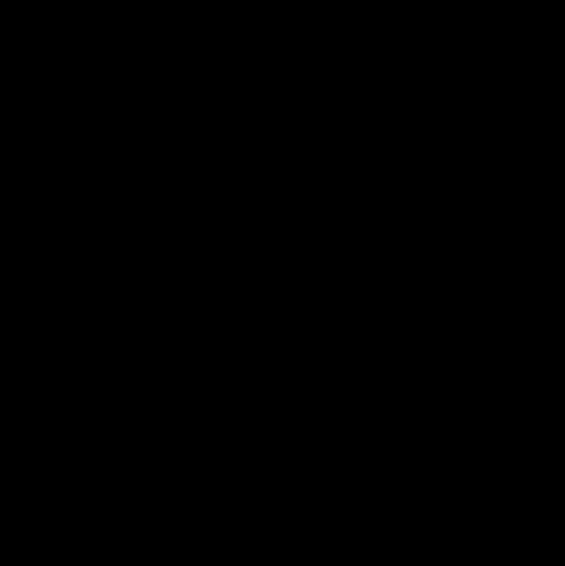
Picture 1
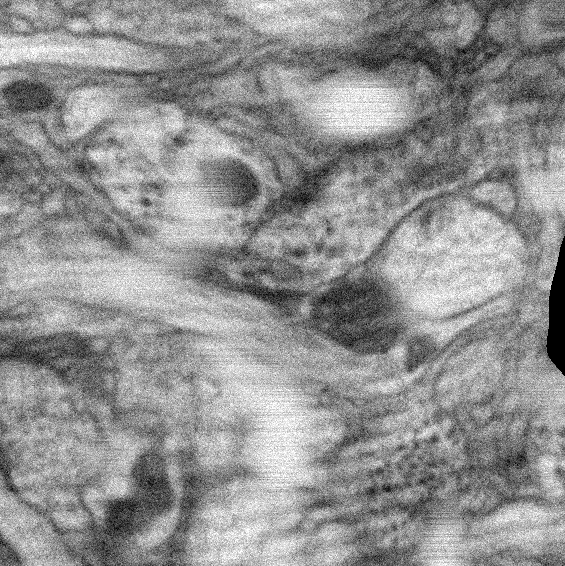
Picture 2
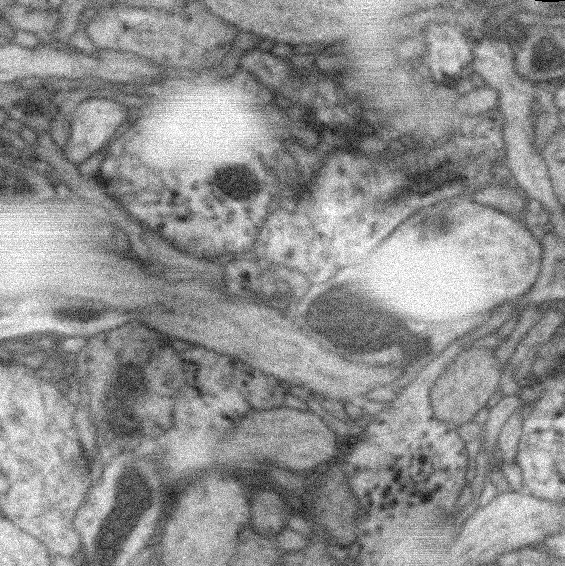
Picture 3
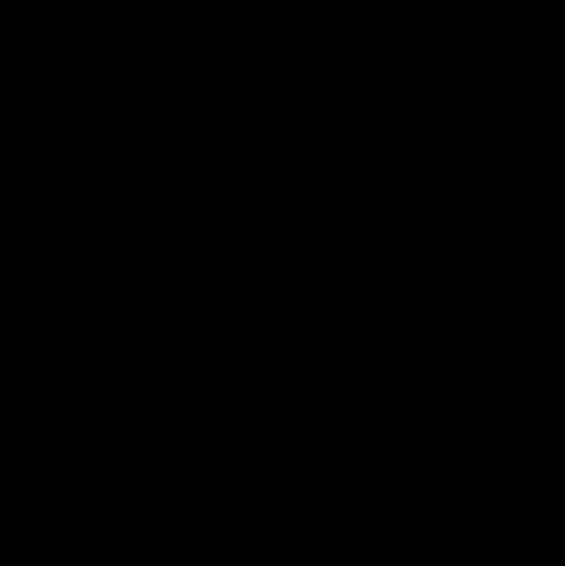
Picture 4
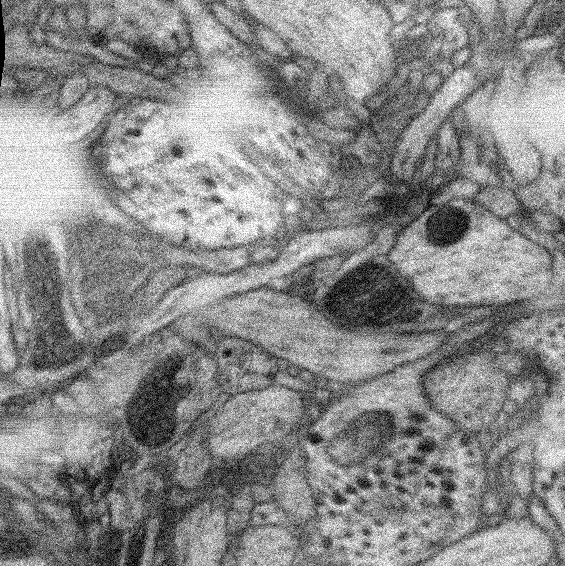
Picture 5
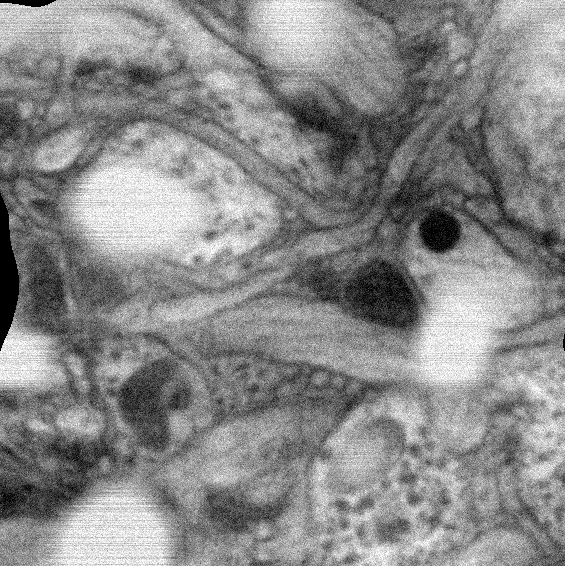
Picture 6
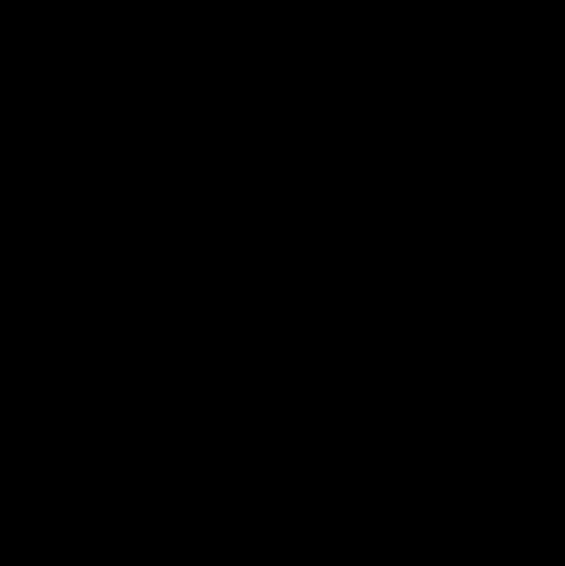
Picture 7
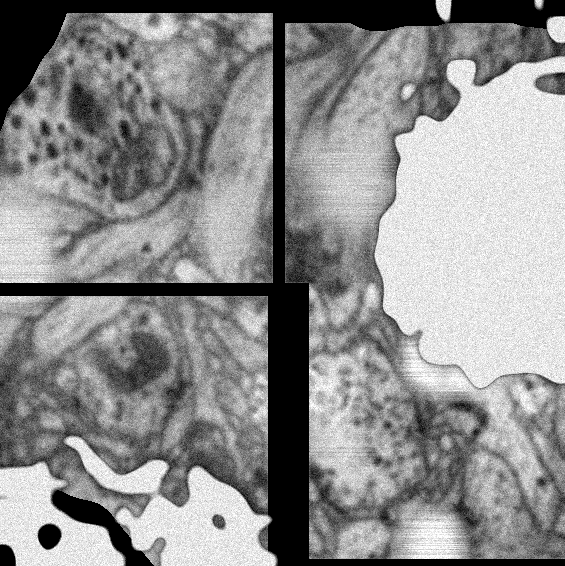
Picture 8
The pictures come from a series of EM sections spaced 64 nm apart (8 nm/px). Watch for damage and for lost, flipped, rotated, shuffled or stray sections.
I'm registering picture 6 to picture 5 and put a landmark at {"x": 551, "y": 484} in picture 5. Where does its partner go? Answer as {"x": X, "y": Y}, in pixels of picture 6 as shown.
{"x": 537, "y": 492}

